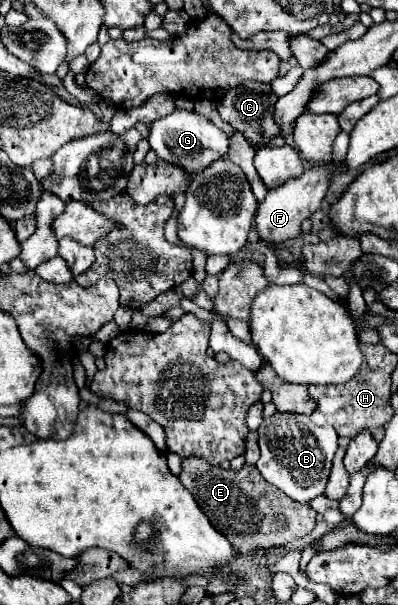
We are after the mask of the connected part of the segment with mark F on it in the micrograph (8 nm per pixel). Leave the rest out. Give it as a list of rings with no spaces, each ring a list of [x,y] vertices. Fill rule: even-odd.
[[[310,168],[302,176],[288,180],[276,190],[270,190],[268,196],[260,202],[254,220],[256,222],[254,230],[258,234],[258,240],[268,248],[274,248],[278,244],[298,238],[302,234],[302,222],[320,208],[320,202],[328,190],[328,182],[330,182],[330,172],[326,172],[324,168]]]

